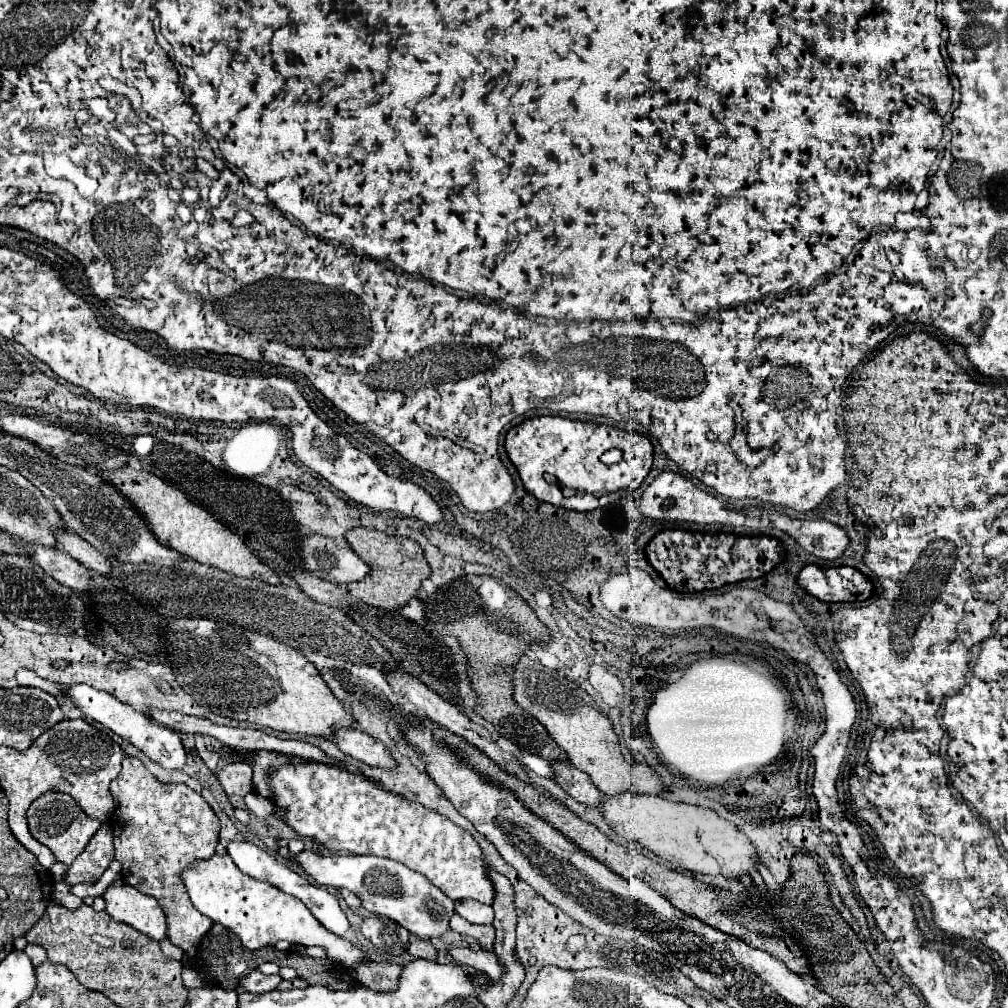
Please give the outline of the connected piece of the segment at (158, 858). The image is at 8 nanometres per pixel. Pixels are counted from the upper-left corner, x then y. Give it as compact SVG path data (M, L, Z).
M123 758L119 776L111 782L115 802L115 822L111 824L115 842L115 860L123 866L123 880L157 898L167 914L169 940L181 946L191 958L197 958L203 936L211 930L213 920L203 916L189 900L181 874L199 860L209 860L215 854L219 840L219 818L211 806L185 784L159 782L139 758Z

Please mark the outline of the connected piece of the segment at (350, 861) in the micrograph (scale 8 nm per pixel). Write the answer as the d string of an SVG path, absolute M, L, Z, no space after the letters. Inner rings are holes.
M281 846L277 848L277 854L285 860L293 860L295 864L299 864L305 870L305 874L309 874L319 886L347 888L355 892L361 898L363 908L367 912L385 916L407 928L411 934L417 934L421 938L435 938L449 930L449 920L455 914L453 900L447 898L437 886L433 886L423 874L413 872L399 862L379 856L353 856L353 854L321 856L311 850L293 854L289 848Z

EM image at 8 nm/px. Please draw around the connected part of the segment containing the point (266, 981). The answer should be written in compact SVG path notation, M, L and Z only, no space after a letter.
M253 970L253 974L247 974L247 976L241 980L241 986L245 986L249 992L265 994L265 992L277 990L277 986L279 986L281 982L283 982L281 976L265 976L265 974L261 974L259 970Z

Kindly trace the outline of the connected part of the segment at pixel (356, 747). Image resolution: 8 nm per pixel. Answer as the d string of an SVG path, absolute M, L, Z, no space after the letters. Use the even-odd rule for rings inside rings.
M339 728L331 734L331 740L343 754L357 758L359 762L365 762L369 766L381 766L381 768L393 766L393 760L385 750L385 746L361 730Z

